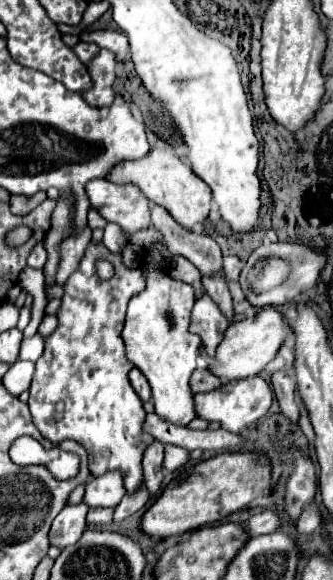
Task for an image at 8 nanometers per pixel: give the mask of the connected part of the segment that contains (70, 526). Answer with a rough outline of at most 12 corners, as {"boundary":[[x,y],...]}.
{"boundary":[[67,505],[53,521],[49,541],[75,545],[85,531],[87,505]]}

